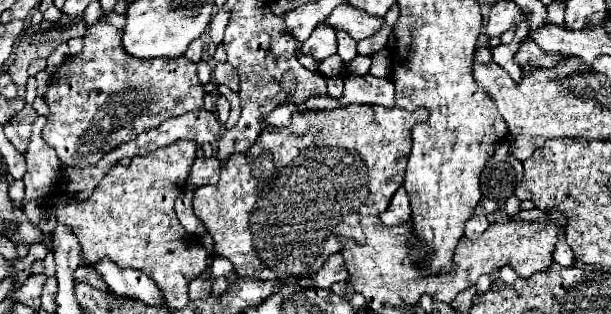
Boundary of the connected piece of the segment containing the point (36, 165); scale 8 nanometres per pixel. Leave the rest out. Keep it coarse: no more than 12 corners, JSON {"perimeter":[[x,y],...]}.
{"perimeter":[[33,124],[27,146],[25,200],[45,198],[57,182],[59,158],[45,142],[35,142],[47,124]]}

